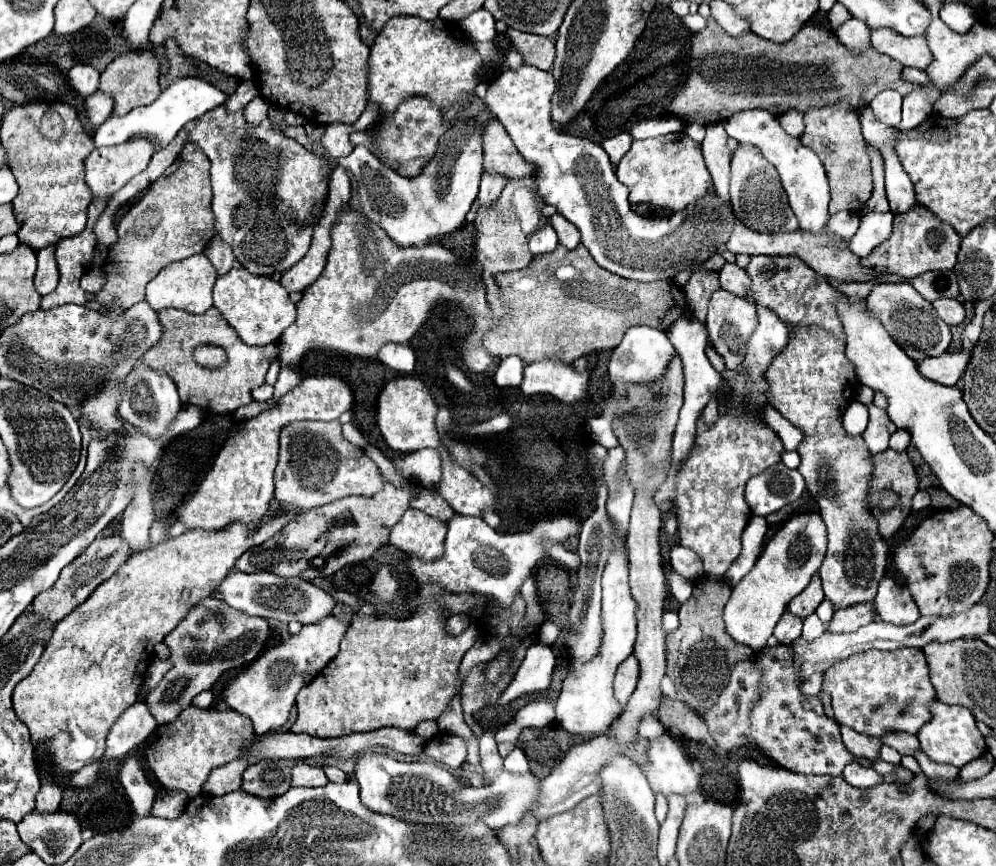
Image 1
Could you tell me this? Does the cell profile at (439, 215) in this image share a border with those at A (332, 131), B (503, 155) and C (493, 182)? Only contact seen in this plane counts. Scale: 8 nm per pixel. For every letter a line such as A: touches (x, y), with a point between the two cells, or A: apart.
A: touches (346, 155)
B: touches (481, 142)
C: touches (478, 187)

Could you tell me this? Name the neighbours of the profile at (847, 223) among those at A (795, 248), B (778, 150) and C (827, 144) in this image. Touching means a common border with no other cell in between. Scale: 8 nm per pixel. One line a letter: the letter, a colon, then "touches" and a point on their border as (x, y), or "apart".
A: touches (836, 237)
B: touches (825, 224)
C: touches (845, 210)

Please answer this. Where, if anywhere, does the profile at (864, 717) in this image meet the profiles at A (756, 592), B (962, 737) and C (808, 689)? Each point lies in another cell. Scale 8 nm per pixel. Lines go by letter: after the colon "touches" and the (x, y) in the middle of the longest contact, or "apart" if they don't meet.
A: apart
B: touches (930, 716)
C: touches (821, 683)

